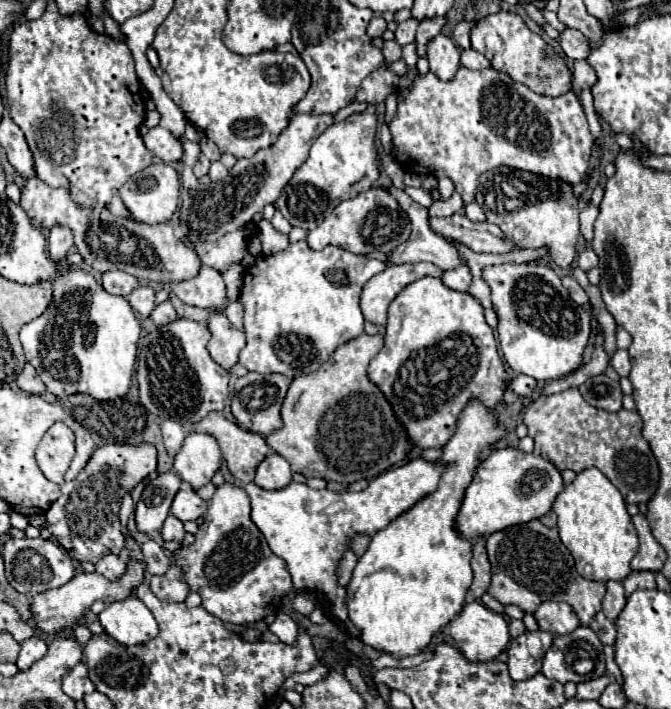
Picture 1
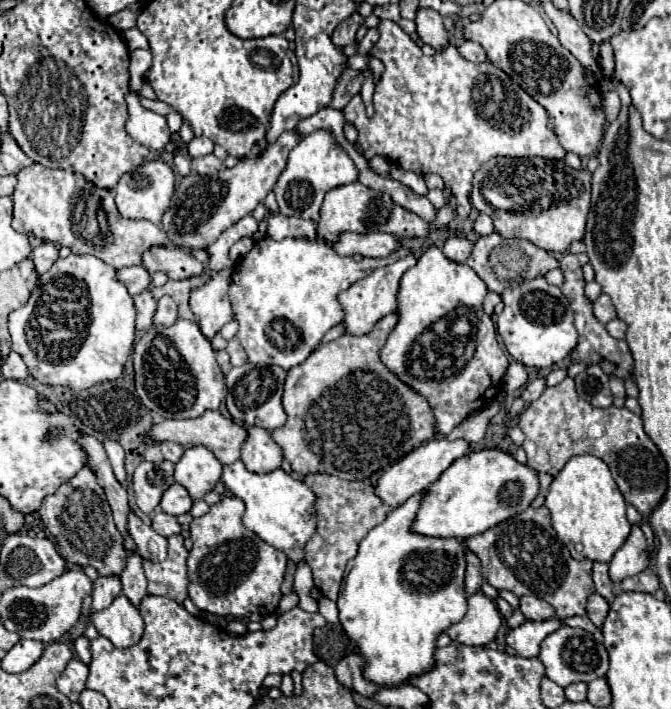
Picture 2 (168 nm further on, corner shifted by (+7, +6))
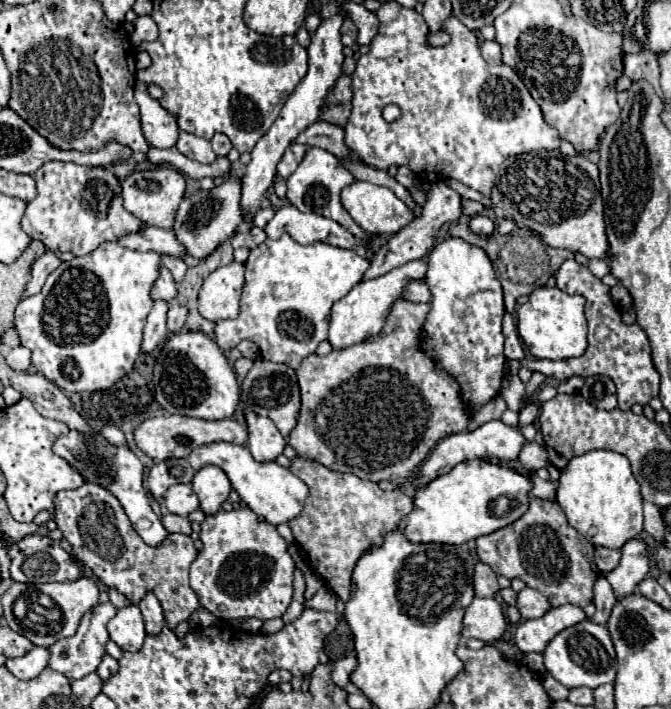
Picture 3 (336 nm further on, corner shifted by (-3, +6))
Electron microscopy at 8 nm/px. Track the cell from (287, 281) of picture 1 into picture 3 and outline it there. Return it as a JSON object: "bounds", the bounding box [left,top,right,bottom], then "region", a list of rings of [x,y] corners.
{"bounds":[215,236,371,370],"region":[[[281,236],[277,240],[267,238],[255,250],[251,250],[245,262],[245,286],[241,294],[241,312],[235,320],[221,320],[215,324],[215,340],[223,354],[231,348],[237,347],[241,340],[251,340],[257,344],[261,356],[269,362],[281,362],[291,366],[293,370],[299,368],[301,360],[309,354],[315,354],[319,342],[327,340],[329,328],[329,312],[331,306],[341,300],[355,284],[359,284],[371,266],[369,260],[357,256],[353,250],[331,248],[329,244],[309,244],[301,246],[291,236]]]}

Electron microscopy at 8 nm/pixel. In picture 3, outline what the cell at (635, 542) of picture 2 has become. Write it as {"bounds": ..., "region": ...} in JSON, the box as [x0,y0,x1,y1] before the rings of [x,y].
{"bounds":[605,538,651,598],"region":[[[635,538],[621,548],[619,566],[605,576],[619,598],[629,596],[635,590],[635,586],[649,574],[651,570],[649,562],[651,562],[651,552],[645,540]]]}

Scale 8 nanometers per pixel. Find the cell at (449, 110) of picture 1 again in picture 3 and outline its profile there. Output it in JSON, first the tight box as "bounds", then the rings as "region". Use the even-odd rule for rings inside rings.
{"bounds":[345,2,561,196],"region":[[[387,2],[377,10],[379,32],[371,42],[369,54],[361,56],[357,62],[353,78],[353,112],[345,128],[345,144],[363,162],[387,170],[391,164],[409,166],[413,174],[423,182],[439,182],[443,178],[459,180],[483,196],[491,194],[493,178],[501,162],[509,156],[525,154],[531,150],[557,150],[561,144],[559,132],[545,124],[539,104],[533,100],[515,70],[507,66],[505,76],[491,78],[489,64],[481,58],[475,32],[467,30],[455,16],[445,24],[451,32],[451,42],[441,48],[431,48],[427,44],[427,24],[421,14],[409,8],[401,8],[395,2]],[[387,104],[397,104],[401,108],[401,118],[393,124],[381,118],[381,110]]]}

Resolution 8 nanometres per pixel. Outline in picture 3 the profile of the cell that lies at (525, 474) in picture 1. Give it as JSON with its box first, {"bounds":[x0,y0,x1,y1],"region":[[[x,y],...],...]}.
{"bounds":[403,458,533,544],"region":[[[475,458],[457,464],[451,472],[435,478],[427,488],[417,490],[415,494],[415,508],[409,514],[409,522],[403,528],[407,540],[411,542],[439,542],[439,544],[465,544],[469,540],[475,540],[479,536],[491,534],[499,528],[505,528],[519,520],[529,510],[529,492],[533,488],[533,482],[529,476],[495,464],[491,460]]]}

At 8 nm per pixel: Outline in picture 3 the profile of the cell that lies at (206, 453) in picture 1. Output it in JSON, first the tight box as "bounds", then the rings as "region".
{"bounds":[193,466,231,514],"region":[[[203,466],[201,470],[195,472],[193,476],[193,492],[199,498],[199,508],[205,514],[217,512],[221,504],[229,498],[231,492],[231,482],[227,474],[219,466]]]}

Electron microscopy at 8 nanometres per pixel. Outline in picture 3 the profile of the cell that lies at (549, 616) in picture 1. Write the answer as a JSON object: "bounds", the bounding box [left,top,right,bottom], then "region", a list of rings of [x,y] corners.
{"bounds":[517,588,551,620],"region":[[[523,588],[517,594],[517,608],[519,608],[521,616],[527,620],[527,618],[541,618],[541,616],[545,616],[551,610],[551,604],[541,592],[537,592],[533,588]]]}

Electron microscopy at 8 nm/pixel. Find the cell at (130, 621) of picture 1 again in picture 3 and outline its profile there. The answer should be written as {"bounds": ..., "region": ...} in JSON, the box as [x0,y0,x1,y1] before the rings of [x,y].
{"bounds":[107,606,145,652],"region":[[[137,606],[121,608],[107,624],[109,638],[125,652],[137,652],[145,640],[145,620]]]}

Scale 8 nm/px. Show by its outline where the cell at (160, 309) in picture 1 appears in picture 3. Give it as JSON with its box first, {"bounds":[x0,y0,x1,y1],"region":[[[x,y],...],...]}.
{"bounds":[167,302,187,332],"region":[[[171,302],[169,312],[167,312],[167,330],[169,332],[181,332],[185,320],[187,320],[187,308],[177,304],[177,302]]]}

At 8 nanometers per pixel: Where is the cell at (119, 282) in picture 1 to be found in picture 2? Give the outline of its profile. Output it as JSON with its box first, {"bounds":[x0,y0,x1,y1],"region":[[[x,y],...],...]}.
{"bounds":[117,266,151,296],"region":[[[143,266],[121,268],[117,272],[117,276],[119,276],[121,282],[125,282],[125,286],[127,286],[127,290],[129,290],[131,296],[149,290],[149,286],[151,286],[151,274]]]}

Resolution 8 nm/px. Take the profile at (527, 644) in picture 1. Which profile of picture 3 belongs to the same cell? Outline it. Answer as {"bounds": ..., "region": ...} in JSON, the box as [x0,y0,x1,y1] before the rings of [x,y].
{"bounds":[515,604,585,652],"region":[[[565,604],[563,608],[551,608],[537,620],[525,620],[515,632],[515,644],[521,652],[543,652],[545,646],[565,628],[585,620],[579,606]]]}

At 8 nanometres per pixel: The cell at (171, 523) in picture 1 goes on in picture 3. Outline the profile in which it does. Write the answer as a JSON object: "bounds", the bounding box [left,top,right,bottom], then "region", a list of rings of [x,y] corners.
{"bounds":[161,514,191,534],"region":[[[165,514],[161,518],[163,526],[167,532],[181,532],[181,534],[191,534],[191,522],[187,516],[177,516],[177,514]]]}

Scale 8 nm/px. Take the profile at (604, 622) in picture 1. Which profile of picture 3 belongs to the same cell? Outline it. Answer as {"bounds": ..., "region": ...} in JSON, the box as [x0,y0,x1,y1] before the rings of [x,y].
{"bounds":[591,576,617,626],"region":[[[599,576],[597,582],[595,582],[595,598],[593,598],[593,604],[595,604],[597,612],[595,612],[595,616],[591,620],[605,626],[615,602],[617,602],[617,598],[615,598],[609,582],[603,576]]]}

